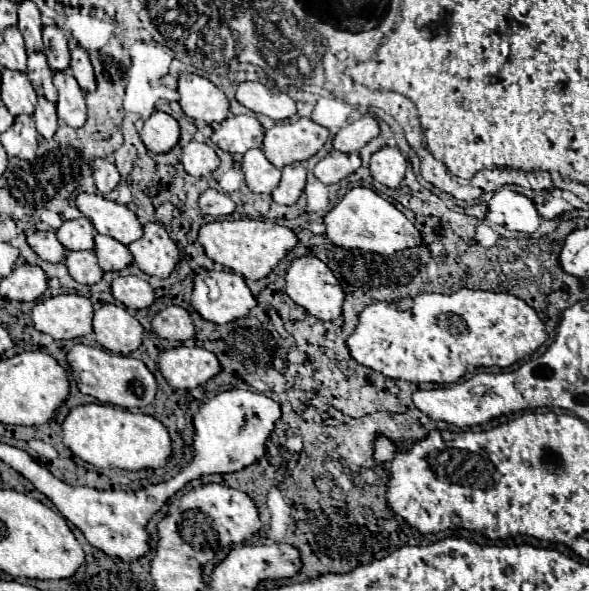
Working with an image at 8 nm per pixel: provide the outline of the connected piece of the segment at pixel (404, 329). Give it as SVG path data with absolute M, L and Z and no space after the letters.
M460 289L452 295L422 293L418 297L404 297L398 303L372 303L360 313L360 325L346 343L358 363L380 371L390 379L404 379L410 383L456 383L478 367L510 367L534 353L546 339L548 333L544 321L520 297L510 293Z

